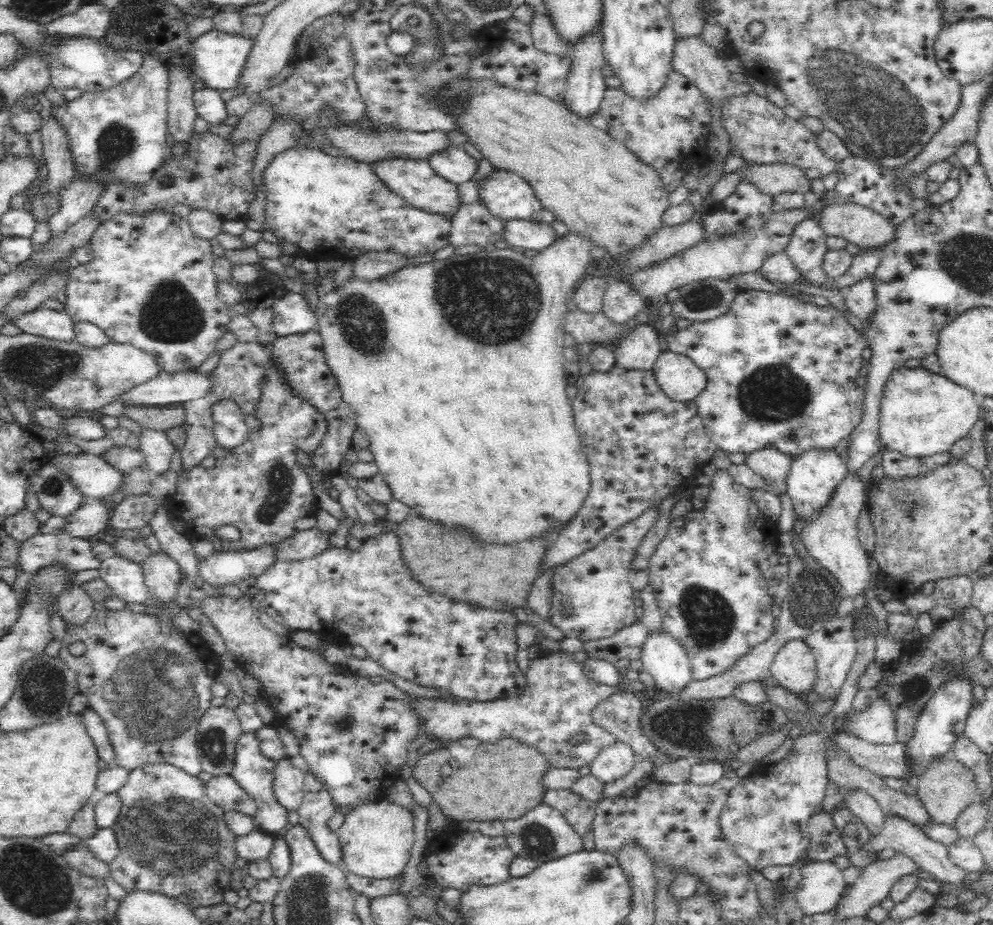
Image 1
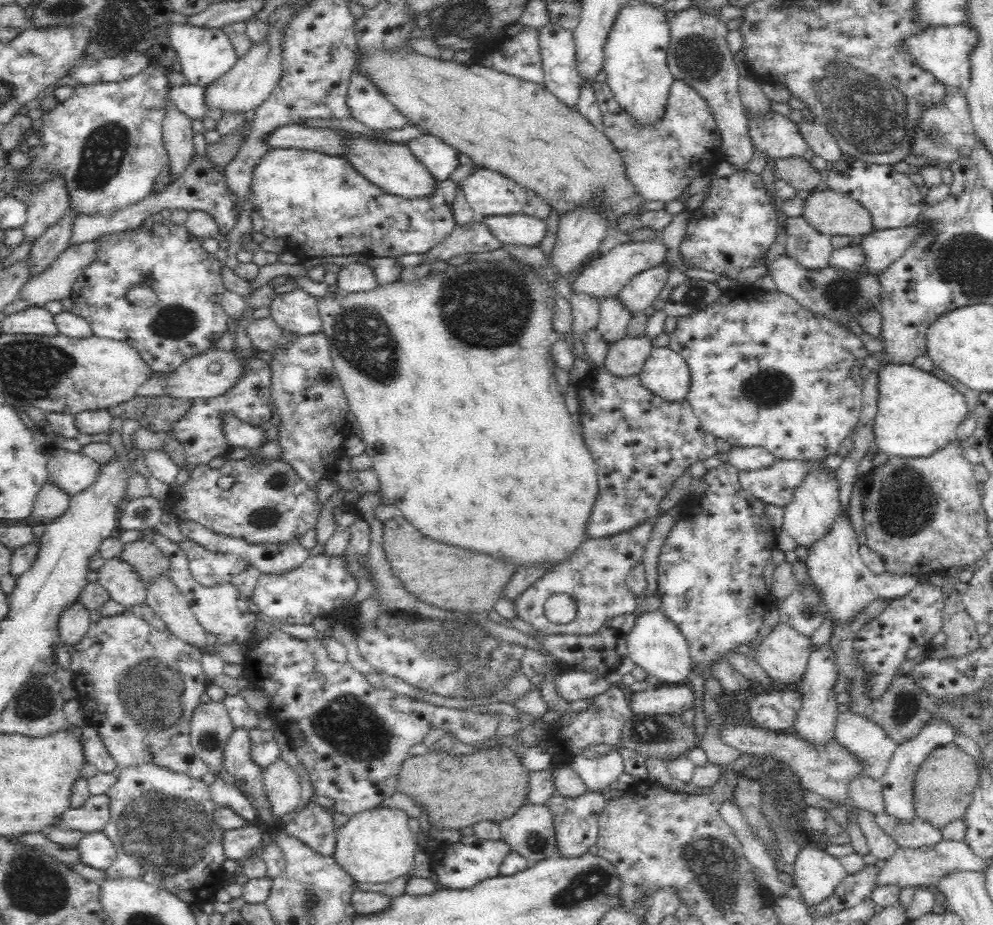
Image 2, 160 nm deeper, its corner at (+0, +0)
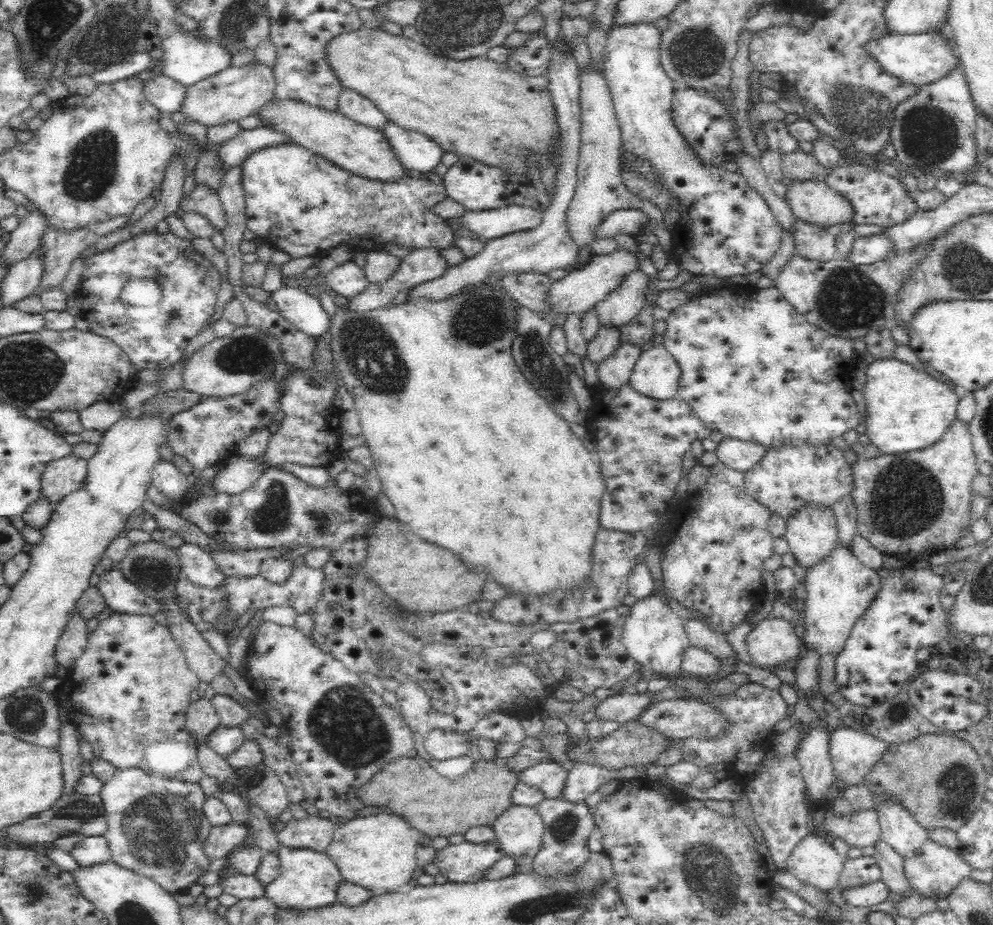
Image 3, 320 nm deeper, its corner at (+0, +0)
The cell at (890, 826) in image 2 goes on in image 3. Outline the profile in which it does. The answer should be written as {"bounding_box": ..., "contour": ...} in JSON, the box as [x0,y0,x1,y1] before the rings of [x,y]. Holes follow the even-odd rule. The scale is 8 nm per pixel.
{"bounding_box":[827,809,882,848],"contour":[[[875,809],[857,811],[850,819],[832,814],[827,835],[842,839],[851,848],[872,847],[881,839],[882,828]]]}

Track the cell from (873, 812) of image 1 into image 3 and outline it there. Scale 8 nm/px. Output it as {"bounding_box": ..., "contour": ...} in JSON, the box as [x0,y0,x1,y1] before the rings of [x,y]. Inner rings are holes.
{"bounding_box":[874,840,913,896],"contour":[[[884,840],[874,842],[874,858],[881,869],[881,879],[888,884],[891,892],[908,896],[913,890],[904,877],[903,858]]]}

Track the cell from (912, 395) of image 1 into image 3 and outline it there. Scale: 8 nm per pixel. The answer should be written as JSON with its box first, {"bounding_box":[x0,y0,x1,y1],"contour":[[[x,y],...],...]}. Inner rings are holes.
{"bounding_box":[863,358,961,455],"contour":[[[896,358],[876,359],[866,370],[867,383],[863,394],[865,397],[865,425],[869,442],[879,448],[882,455],[903,454],[923,450],[936,444],[957,418],[957,406],[961,398],[948,388],[944,382],[928,375],[926,371],[914,368]]]}

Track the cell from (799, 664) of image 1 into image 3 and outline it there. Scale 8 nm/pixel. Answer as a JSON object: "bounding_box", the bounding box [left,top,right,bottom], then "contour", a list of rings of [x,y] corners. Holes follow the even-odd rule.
{"bounding_box":[746,616,805,668],"contour":[[[769,616],[760,620],[746,636],[747,650],[759,668],[778,668],[786,666],[794,668],[794,664],[800,659],[805,651],[803,638],[796,634],[796,630],[790,621],[775,616]]]}

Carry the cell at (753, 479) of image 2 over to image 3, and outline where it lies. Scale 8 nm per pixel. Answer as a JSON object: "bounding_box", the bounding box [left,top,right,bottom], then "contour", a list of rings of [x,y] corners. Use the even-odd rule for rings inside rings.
{"bounding_box":[743,444,854,518],"contour":[[[802,444],[768,448],[766,457],[743,473],[743,481],[750,496],[784,518],[808,501],[832,507],[833,502],[854,488],[853,468],[846,462],[844,452],[831,444],[820,448]]]}

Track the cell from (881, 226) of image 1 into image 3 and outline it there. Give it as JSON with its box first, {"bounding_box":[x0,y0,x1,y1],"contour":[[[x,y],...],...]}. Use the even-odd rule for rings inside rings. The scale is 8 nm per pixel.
{"bounding_box":[786,181,856,229],"contour":[[[825,181],[794,182],[787,186],[786,202],[796,219],[825,229],[852,224],[856,209],[844,195],[830,188]]]}

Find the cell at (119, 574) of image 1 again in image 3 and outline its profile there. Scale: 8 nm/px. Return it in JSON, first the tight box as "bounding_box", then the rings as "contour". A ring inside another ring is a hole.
{"bounding_box":[97,566,160,615],"contour":[[[118,566],[103,572],[97,587],[107,607],[116,613],[154,615],[160,611],[160,602],[144,594]]]}

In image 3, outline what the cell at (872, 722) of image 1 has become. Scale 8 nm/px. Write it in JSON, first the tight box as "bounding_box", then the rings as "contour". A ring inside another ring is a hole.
{"bounding_box":[829,728,893,786],"contour":[[[856,728],[833,729],[829,746],[833,775],[844,779],[848,786],[860,784],[882,760],[882,756],[893,748],[886,741]]]}

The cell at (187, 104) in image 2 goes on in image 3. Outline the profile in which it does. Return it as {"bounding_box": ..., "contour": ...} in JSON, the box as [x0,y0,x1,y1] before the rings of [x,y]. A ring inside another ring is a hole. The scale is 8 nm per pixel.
{"bounding_box":[146,74,189,114],"contour":[[[164,74],[156,75],[146,82],[146,97],[150,99],[165,114],[180,112],[186,100],[189,86],[186,86],[174,78]]]}

